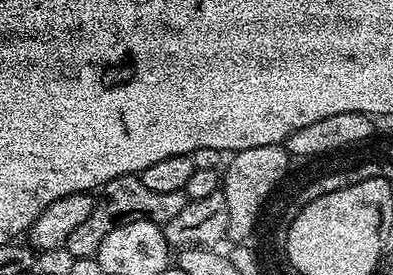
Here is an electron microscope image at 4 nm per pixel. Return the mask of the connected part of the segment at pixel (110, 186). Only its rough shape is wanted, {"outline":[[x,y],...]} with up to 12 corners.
{"outline":[[138,175],[100,188],[92,213],[68,236],[74,259],[95,258],[112,229],[163,225],[185,191],[155,193]]}

